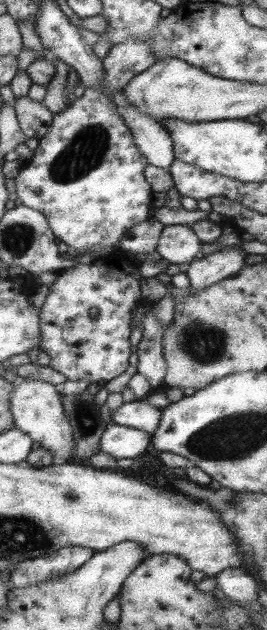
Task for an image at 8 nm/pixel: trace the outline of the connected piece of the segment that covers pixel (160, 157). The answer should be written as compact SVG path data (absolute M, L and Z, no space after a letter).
M122 89L112 91L112 102L122 117L123 123L131 132L138 150L146 157L147 164L165 169L169 173L169 165L171 161L174 161L169 132L152 117L145 115L142 111L136 111L136 107L131 107L124 99Z

